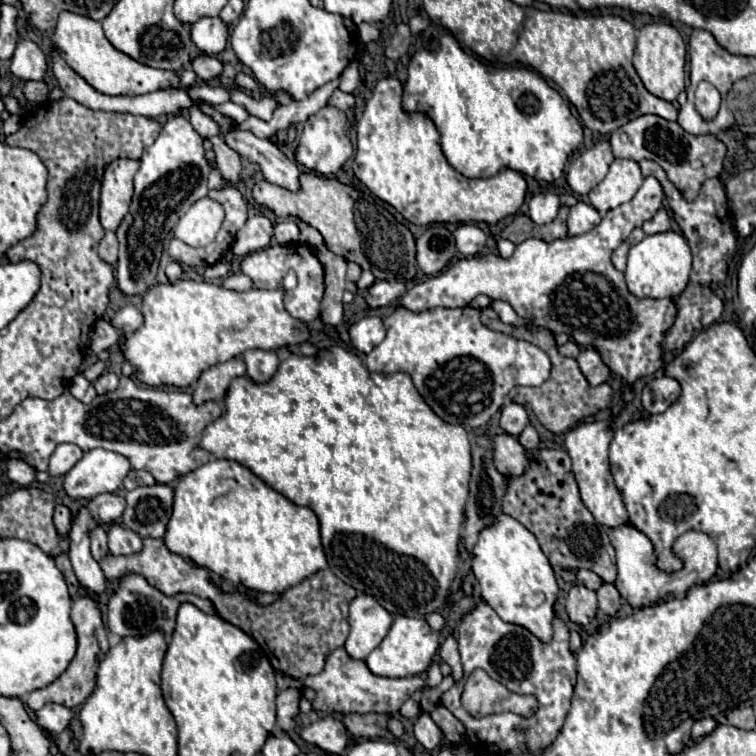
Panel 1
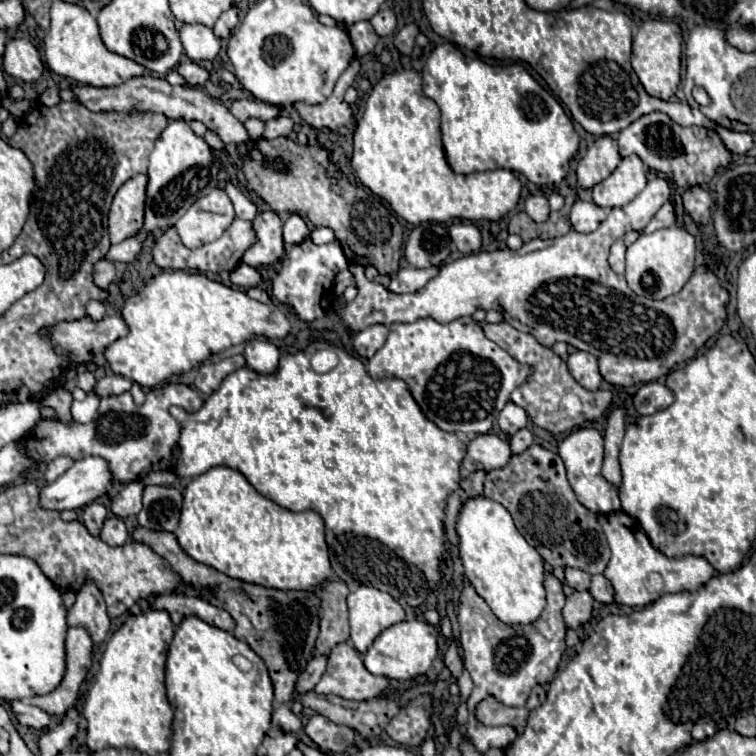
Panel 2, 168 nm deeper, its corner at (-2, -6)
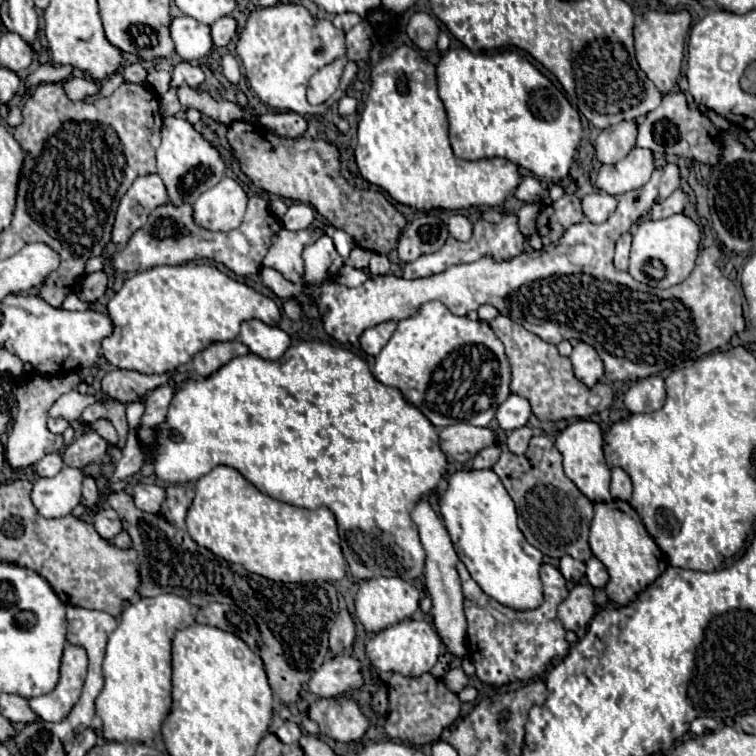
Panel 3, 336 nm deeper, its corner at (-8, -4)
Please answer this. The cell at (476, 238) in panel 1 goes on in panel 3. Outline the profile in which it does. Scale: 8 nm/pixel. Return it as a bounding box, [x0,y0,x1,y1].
[448,214,472,240]

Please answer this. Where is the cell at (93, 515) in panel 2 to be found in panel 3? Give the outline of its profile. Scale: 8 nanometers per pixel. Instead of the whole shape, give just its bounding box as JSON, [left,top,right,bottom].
[82,476,98,508]

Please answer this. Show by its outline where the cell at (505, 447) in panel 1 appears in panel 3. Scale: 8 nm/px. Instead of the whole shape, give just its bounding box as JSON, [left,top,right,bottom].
[440,424,496,464]

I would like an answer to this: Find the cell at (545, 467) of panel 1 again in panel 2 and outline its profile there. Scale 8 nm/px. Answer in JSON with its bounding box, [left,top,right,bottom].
[484,444,610,576]

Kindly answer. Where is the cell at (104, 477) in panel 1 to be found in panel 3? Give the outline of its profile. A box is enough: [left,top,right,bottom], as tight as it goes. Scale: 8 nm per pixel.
[30,466,84,518]

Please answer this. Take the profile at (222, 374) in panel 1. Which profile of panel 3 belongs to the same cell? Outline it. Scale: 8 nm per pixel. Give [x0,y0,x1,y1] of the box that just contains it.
[192,340,248,378]

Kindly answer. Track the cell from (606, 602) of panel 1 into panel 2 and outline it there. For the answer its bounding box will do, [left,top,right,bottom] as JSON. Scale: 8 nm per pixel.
[590,574,614,604]

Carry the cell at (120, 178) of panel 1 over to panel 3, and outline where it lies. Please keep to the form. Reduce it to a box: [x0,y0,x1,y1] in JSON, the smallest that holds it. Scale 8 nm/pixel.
[112,174,166,244]

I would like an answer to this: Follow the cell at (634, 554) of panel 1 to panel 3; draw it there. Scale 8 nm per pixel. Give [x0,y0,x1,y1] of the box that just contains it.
[590,500,668,604]

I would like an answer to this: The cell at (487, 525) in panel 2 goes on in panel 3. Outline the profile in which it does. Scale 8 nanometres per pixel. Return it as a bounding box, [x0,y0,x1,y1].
[438,468,542,610]

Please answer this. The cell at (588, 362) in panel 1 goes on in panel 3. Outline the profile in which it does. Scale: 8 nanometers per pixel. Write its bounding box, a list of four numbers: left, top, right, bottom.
[570,342,604,386]

